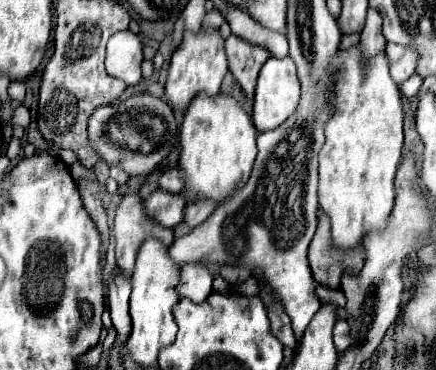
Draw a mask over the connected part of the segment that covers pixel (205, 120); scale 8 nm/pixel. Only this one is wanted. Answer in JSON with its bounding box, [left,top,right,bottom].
[180,93,256,203]

